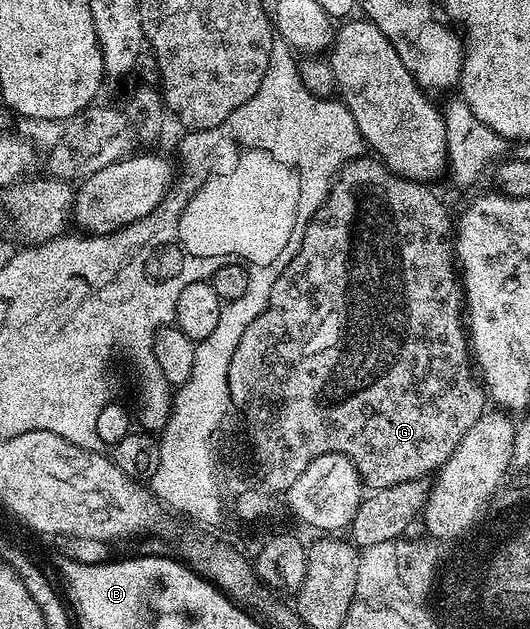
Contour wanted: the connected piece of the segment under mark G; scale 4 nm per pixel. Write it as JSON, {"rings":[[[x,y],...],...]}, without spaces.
{"rings":[[[360,157],[346,163],[332,182],[327,200],[315,210],[314,215],[307,220],[307,227],[301,231],[299,252],[276,277],[267,306],[259,311],[263,319],[251,327],[245,339],[245,343],[253,341],[253,349],[273,349],[273,369],[279,373],[277,389],[299,389],[299,455],[287,455],[287,484],[290,487],[314,459],[329,453],[349,457],[367,489],[380,491],[405,481],[430,476],[438,472],[453,449],[457,449],[461,437],[465,437],[465,433],[469,433],[469,429],[473,429],[473,425],[485,413],[484,388],[477,382],[476,372],[475,375],[471,372],[473,352],[465,330],[463,288],[457,278],[457,235],[453,230],[453,215],[430,191],[430,186],[396,175],[378,158],[367,158]]]}

